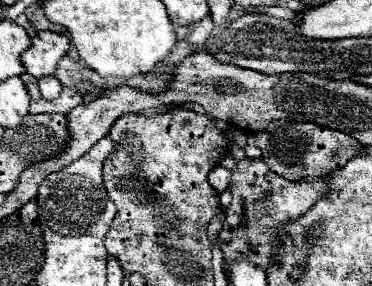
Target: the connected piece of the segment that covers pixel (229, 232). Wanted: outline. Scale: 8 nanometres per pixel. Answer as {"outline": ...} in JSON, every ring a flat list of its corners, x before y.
{"outline":[[243,159,231,171,227,189,231,191,233,199,225,211,225,225,219,233,219,247,225,259,251,261,253,265,267,269,267,265,271,265,271,255,277,249,275,233,281,229,283,221,297,219,307,209,311,209,321,195,325,195,325,181,315,179,293,183,273,173,261,159]]}

